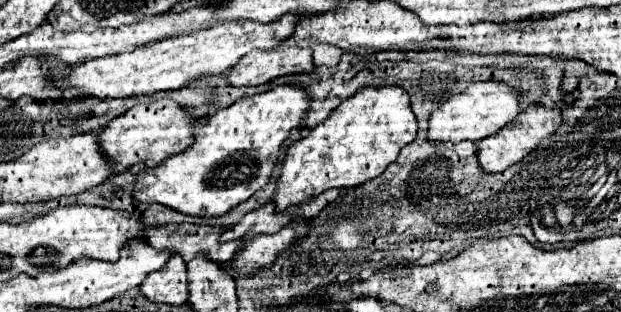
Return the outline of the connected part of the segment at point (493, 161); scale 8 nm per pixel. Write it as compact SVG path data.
M530 105L526 107L520 117L516 117L516 121L510 121L504 129L500 129L500 133L494 133L492 137L486 137L484 141L478 141L478 159L484 171L488 173L496 173L496 171L504 171L510 165L522 161L528 153L532 153L538 143L542 139L552 137L558 127L562 125L562 111L558 107L544 107L544 105Z

